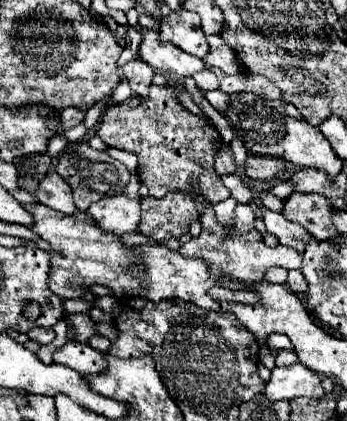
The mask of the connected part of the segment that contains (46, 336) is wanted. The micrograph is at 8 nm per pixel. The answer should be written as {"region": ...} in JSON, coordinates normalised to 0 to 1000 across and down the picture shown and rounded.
{"region":[[[118,779],[118,784],[95,784],[95,793],[84,793],[84,803],[112,817],[147,817],[159,808],[159,789],[147,779]]]}

